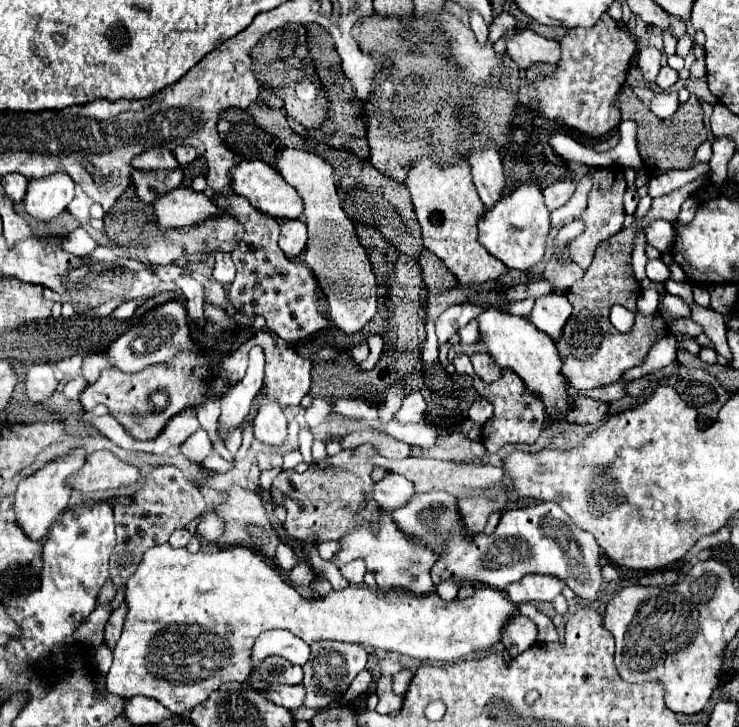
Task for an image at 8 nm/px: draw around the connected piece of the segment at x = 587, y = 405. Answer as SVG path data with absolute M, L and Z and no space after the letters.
M577 395L575 397L575 407L567 413L567 421L569 423L599 423L605 413L609 411L609 403L585 397L585 395Z

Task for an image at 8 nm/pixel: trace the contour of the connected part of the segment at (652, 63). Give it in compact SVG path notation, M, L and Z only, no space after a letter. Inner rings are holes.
M645 47L643 51L639 51L637 55L637 67L641 69L643 73L643 81L645 83L653 83L657 73L659 73L659 67L661 67L661 51L655 49L655 47Z

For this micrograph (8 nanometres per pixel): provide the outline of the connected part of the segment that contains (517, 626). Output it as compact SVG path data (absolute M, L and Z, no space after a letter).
M515 613L509 621L507 627L501 631L501 643L505 645L505 649L511 653L511 657L517 657L519 653L523 653L525 649L529 649L535 643L535 625L531 625L531 621L527 621L527 617Z

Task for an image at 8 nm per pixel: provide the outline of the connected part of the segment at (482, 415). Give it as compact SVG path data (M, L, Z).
M479 399L471 405L469 409L469 419L477 425L483 425L485 421L491 419L491 413L493 413L493 405L487 401L487 399Z

